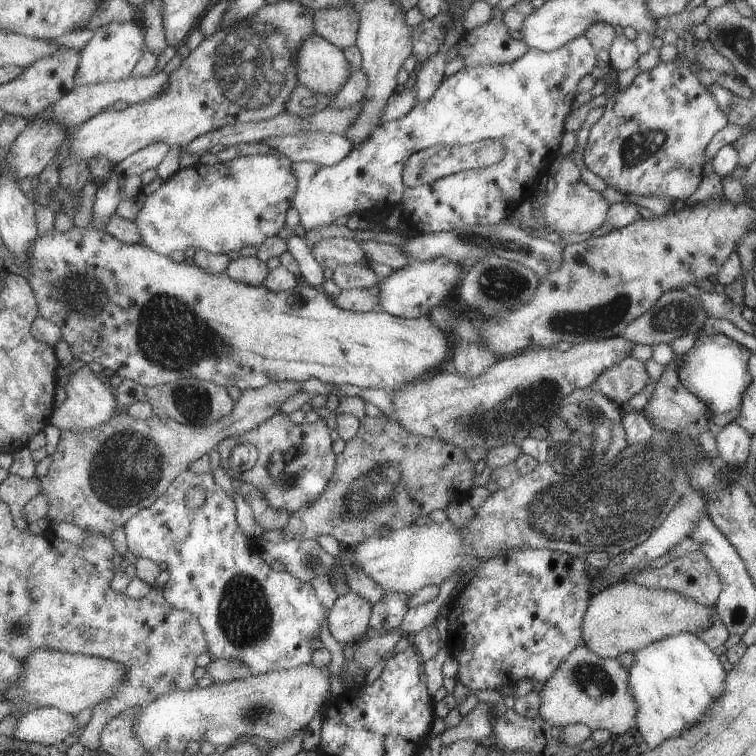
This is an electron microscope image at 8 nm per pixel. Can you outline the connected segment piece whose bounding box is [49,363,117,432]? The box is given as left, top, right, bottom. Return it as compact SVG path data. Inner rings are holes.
M84 363L82 367L69 376L65 389L67 390L67 398L58 409L55 409L51 420L49 420L51 424L59 428L60 432L65 429L86 431L115 415L114 410L117 404L112 395L111 387L105 388L97 378L97 373L91 371L87 363Z

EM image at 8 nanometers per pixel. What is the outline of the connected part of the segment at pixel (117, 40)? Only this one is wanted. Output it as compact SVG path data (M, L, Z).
M138 20L101 25L93 31L91 39L82 50L76 84L94 85L95 83L126 79L133 73L135 64L139 62L143 50L145 50L144 33Z

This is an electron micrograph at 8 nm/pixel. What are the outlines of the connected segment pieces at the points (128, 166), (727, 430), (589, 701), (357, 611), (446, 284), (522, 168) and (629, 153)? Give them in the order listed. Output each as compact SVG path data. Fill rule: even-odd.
M164 142L151 143L147 147L134 152L117 163L113 170L117 171L123 177L127 175L141 175L147 169L154 169L166 156L170 145Z
M729 422L715 433L717 457L725 466L744 470L748 458L750 436L735 422Z
M584 644L565 655L560 666L538 688L538 715L550 725L581 723L592 731L606 728L613 735L624 734L635 725L638 706L630 696L628 668L614 658L597 656Z
M353 591L339 595L327 614L328 630L337 642L349 643L367 628L371 606L365 597Z
M444 256L428 261L411 261L379 279L377 310L404 319L425 317L433 307L443 302L443 297L460 282L464 274L460 264Z
M582 35L577 39L572 39L566 43L563 47L559 49L552 49L550 52L542 52L537 49L528 49L524 56L521 56L518 60L514 62L494 65L489 67L469 67L463 68L451 76L447 76L439 86L433 95L428 100L423 100L422 102L416 102L412 108L409 110L403 118L398 120L393 120L391 122L385 122L379 124L376 129L374 129L368 140L362 141L357 145L352 146L352 150L341 160L338 164L331 167L323 167L317 165L316 163L311 163L310 161L300 161L292 164L292 174L296 177L296 193L292 196L292 205L295 210L297 210L300 224L303 226L305 232L311 228L317 228L317 226L325 226L333 222L339 216L350 216L352 214L357 214L359 216L366 217L367 215L379 215L385 210L390 210L394 206L399 206L401 209L399 214L399 220L401 224L405 224L409 228L410 233L428 233L435 231L450 231L459 227L467 227L469 225L490 225L497 224L499 221L503 221L503 218L507 217L507 214L511 214L511 208L509 204L517 202L519 198L523 198L525 190L535 184L537 176L541 172L547 170L549 164L533 164L533 162L541 162L541 160L547 160L553 152L557 152L559 145L559 136L563 133L563 120L565 116L569 114L571 110L571 102L573 102L573 96L575 96L575 86L579 83L581 78L585 77L585 74L591 73L591 68L595 66L595 52L591 48L591 42L587 41L587 38ZM480 139L492 139L500 142L504 146L504 156L499 160L499 162L490 165L489 167L482 167L481 169L468 169L462 172L457 172L451 174L450 176L442 177L440 180L435 180L433 183L422 185L419 187L408 187L403 184L403 164L408 161L408 159L415 154L416 151L421 151L422 149L431 147L432 145L467 145L468 143L473 143L474 141L479 141Z
M674 59L672 62L659 62L654 68L641 71L633 78L633 82L631 82L625 90L615 90L607 99L607 104L604 105L605 111L603 115L589 130L587 145L583 150L583 164L587 167L587 170L591 171L593 175L603 179L607 186L611 186L623 194L669 196L669 198L678 198L683 201L687 196L691 196L691 194L695 192L695 188L699 186L699 180L701 180L703 150L706 149L711 137L727 124L727 122L725 122L726 114L719 109L715 97L708 91L709 88L701 84L696 75L696 70L694 70L693 66L687 61L679 62L677 59Z

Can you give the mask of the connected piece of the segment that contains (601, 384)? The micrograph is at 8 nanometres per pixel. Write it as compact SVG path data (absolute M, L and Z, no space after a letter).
M627 357L606 369L588 387L624 407L633 394L638 393L647 382L649 380L643 362Z

